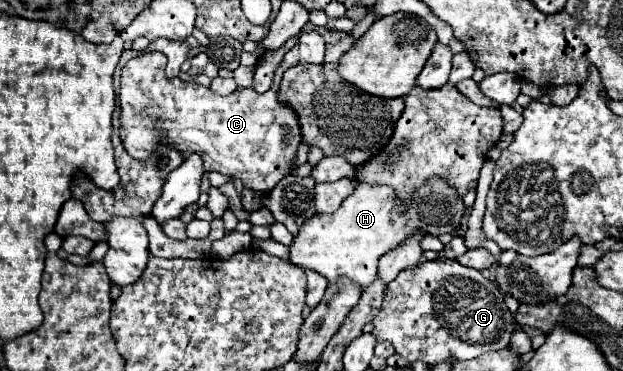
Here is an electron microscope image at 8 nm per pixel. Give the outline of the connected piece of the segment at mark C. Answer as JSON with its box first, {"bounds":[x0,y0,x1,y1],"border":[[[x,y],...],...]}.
{"bounds":[119,30,325,192],"border":[[[313,30],[305,32],[277,66],[271,90],[257,94],[252,87],[238,88],[229,96],[219,96],[205,86],[181,78],[167,78],[167,58],[161,52],[135,56],[121,70],[119,102],[123,146],[137,160],[151,158],[151,152],[159,144],[171,144],[183,156],[197,152],[203,156],[205,172],[217,170],[225,176],[239,178],[251,190],[269,192],[277,180],[289,174],[289,166],[301,144],[295,112],[277,100],[281,76],[295,64],[321,62],[323,56],[325,40],[321,40],[321,34]]]}

